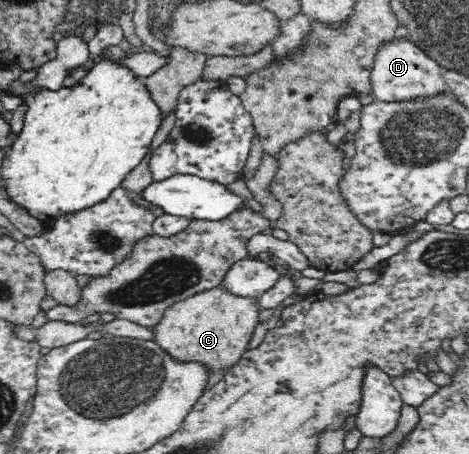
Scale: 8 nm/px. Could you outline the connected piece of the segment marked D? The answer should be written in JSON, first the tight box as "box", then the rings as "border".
{"box":[370,37,449,101],"border":[[[409,37],[384,41],[375,52],[374,64],[370,69],[371,94],[376,101],[399,101],[427,97],[449,90],[441,76],[442,67],[424,49],[416,46]]]}

